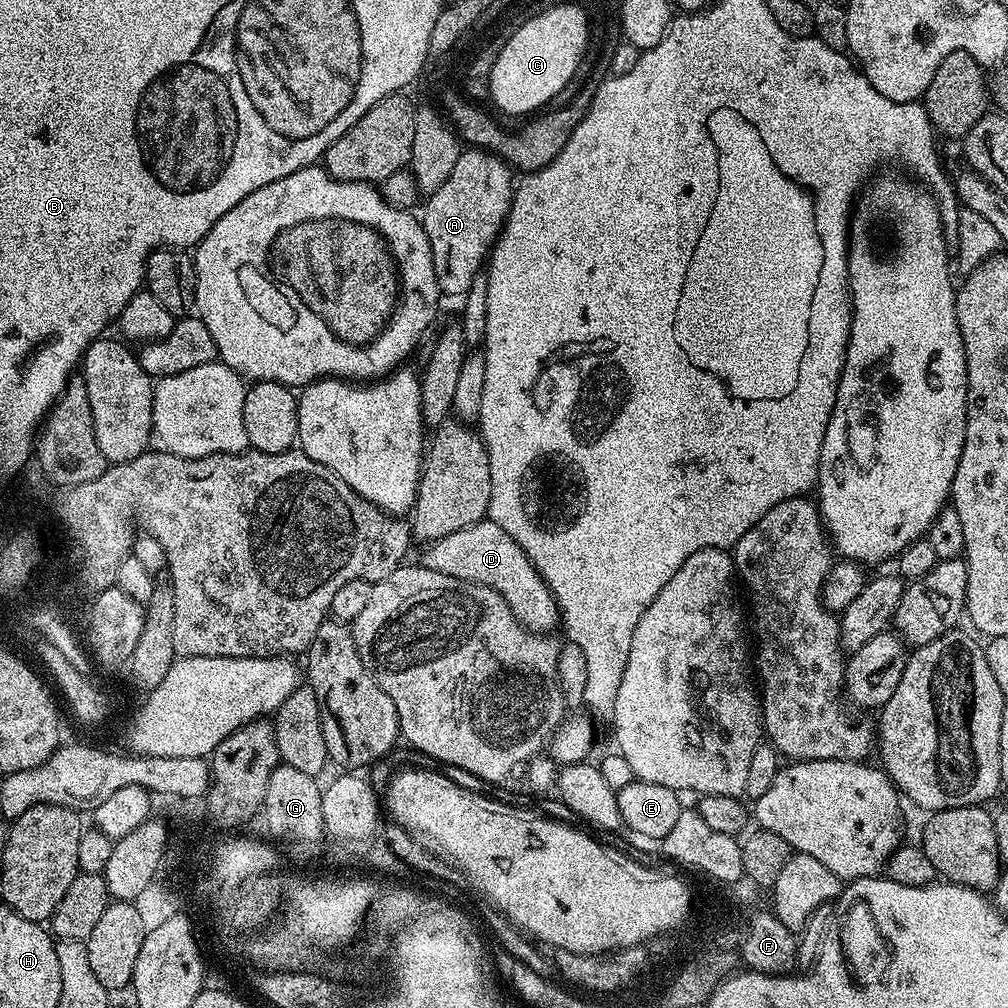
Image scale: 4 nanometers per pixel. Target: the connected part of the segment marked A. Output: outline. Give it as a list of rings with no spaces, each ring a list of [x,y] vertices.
[[[469,147],[461,151],[450,178],[423,201],[422,223],[430,242],[434,278],[445,297],[467,296],[476,276],[481,275],[493,245],[512,209],[513,169],[494,154]]]

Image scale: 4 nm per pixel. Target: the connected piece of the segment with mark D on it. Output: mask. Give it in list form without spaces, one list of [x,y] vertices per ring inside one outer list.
[[[485,518],[474,526],[454,530],[454,534],[446,534],[446,538],[433,540],[423,551],[418,560],[419,567],[453,576],[468,584],[490,586],[490,590],[506,598],[506,606],[510,606],[520,625],[529,632],[548,634],[555,624],[557,627],[561,623],[556,599],[522,546],[518,546],[518,542],[514,542],[514,538],[510,538],[510,534],[506,534],[506,530],[492,520]]]

